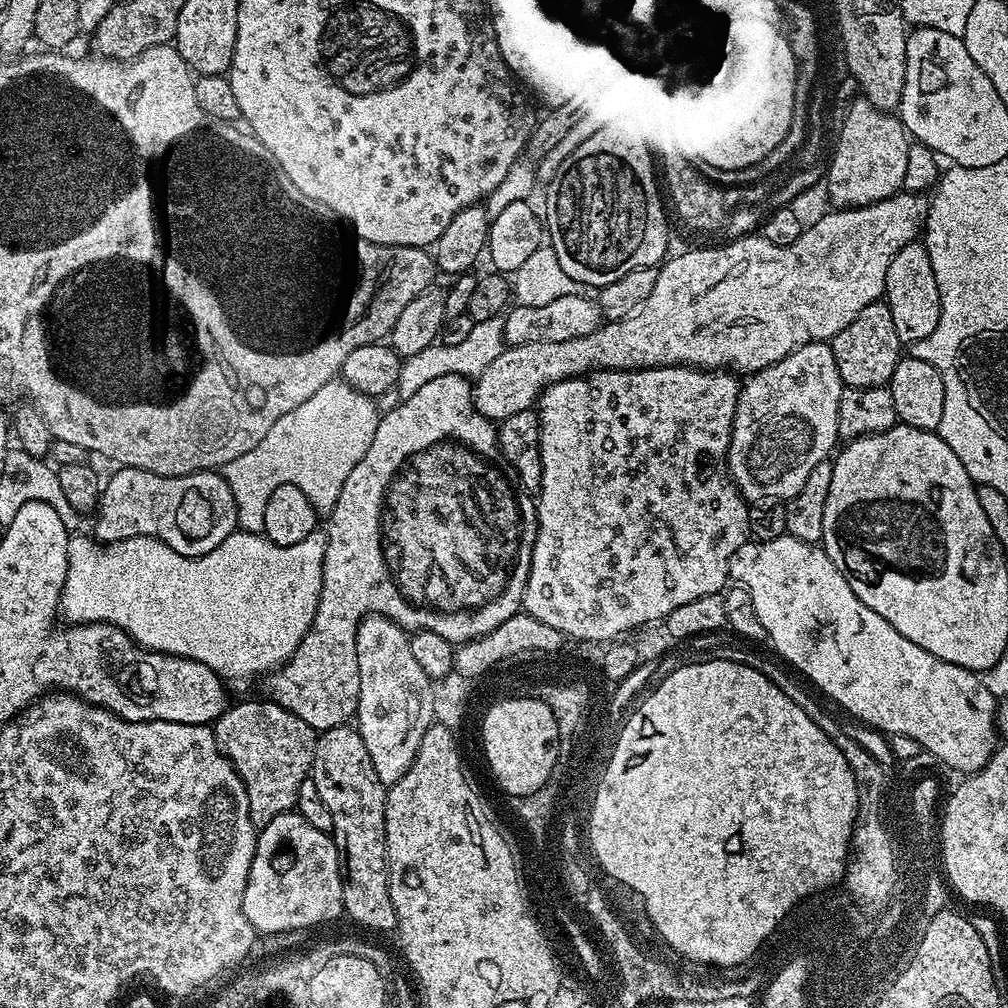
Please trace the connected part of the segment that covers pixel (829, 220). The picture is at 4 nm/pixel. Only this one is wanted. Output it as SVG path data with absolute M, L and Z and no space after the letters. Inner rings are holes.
M903 190L896 193L895 196L886 198L885 200L879 200L873 204L868 204L864 208L841 208L839 210L831 210L825 216L820 216L812 225L805 227L801 231L800 237L794 241L790 246L774 246L774 242L770 242L763 234L749 234L747 236L741 237L739 240L731 240L727 243L727 250L724 252L696 252L695 254L690 254L687 250L681 251L681 256L673 255L671 258L665 259L663 263L659 265L658 271L656 273L656 281L654 282L654 290L650 290L650 294L646 298L646 302L642 302L637 306L632 313L628 315L625 320L617 320L615 322L604 322L601 323L600 328L594 332L594 334L586 334L582 338L572 338L570 342L530 342L529 344L513 344L511 346L505 347L505 350L502 354L498 354L498 358L494 358L494 362L490 362L490 366L486 366L486 370L482 370L482 374L478 377L475 377L474 387L472 389L472 403L476 405L476 411L480 415L487 418L487 420L493 422L499 422L510 418L510 414L518 414L522 410L527 408L532 408L533 405L537 403L540 399L541 392L545 388L550 387L552 384L556 384L559 380L568 380L571 376L583 376L593 370L603 370L606 368L617 368L618 370L631 370L632 368L665 368L666 366L687 366L689 368L699 368L701 370L731 370L733 373L741 374L751 374L754 372L760 372L767 364L773 364L778 362L782 358L789 356L794 349L802 347L804 344L810 344L813 342L828 342L831 341L833 336L837 336L842 330L846 330L846 326L850 326L850 322L854 322L854 318L858 318L858 314L862 314L862 310L866 310L866 306L877 303L885 295L884 287L886 286L886 270L890 267L890 262L893 261L894 256L898 254L900 250L908 243L915 241L917 237L921 235L924 231L924 224L928 220L928 205L930 203L929 197L927 195L918 193L918 192L905 192Z

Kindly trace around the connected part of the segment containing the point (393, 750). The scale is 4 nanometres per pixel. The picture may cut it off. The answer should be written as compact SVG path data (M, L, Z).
M375 614L364 617L356 631L356 653L360 671L360 697L356 712L359 715L369 715L364 720L362 735L369 748L368 753L374 770L386 786L395 785L411 766L412 759L420 751L420 743L426 730L432 727L435 721L434 700L431 698L433 681L428 678L422 667L418 666L409 637L409 633L400 625Z

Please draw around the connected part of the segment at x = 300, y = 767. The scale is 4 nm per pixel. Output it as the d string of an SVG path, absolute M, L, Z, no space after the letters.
M267 699L233 703L218 721L221 749L235 762L236 771L244 779L250 818L257 826L266 825L275 816L297 807L299 787L312 770L318 735L317 729L311 728L298 715L284 709L275 699Z

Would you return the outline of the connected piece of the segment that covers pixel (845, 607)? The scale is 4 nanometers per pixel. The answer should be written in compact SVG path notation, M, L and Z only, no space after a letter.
M787 534L773 540L756 540L743 544L738 546L738 550L732 555L732 560L728 564L728 575L750 594L750 602L754 602L754 610L758 613L758 622L762 622L764 635L769 641L772 639L772 644L776 647L777 654L775 653L775 655L785 665L793 664L797 668L795 671L801 677L804 675L803 679L809 685L811 685L810 683L817 684L838 707L845 708L853 716L851 718L853 721L892 736L906 734L910 738L914 738L914 742L918 742L925 753L929 752L934 759L941 760L946 767L953 768L956 772L964 772L960 774L979 772L981 768L988 765L988 759L992 757L992 753L998 747L997 697L992 696L990 690L986 690L983 679L977 673L934 658L934 654L930 654L930 650L922 650L922 646L914 646L914 642L910 642L910 638L898 634L898 630L894 630L894 626L890 626L890 622L886 622L886 618L882 618L882 614L874 614L874 610L870 610L870 606L866 606L866 602L859 600L854 594L854 590L850 590L850 582L846 582L846 578L842 578L842 570L838 570L838 566L834 566L834 562L830 562L830 558L820 544L807 544Z

